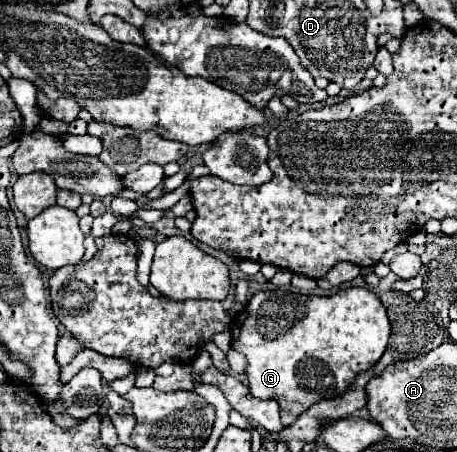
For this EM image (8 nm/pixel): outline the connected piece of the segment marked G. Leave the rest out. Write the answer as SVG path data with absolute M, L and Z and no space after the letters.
M367 287L341 289L329 297L289 291L259 291L231 321L233 349L247 357L245 377L249 381L251 395L257 399L277 399L285 427L289 427L297 415L309 409L313 403L341 395L353 383L357 373L371 369L381 359L389 341L389 333L391 325L385 307Z

